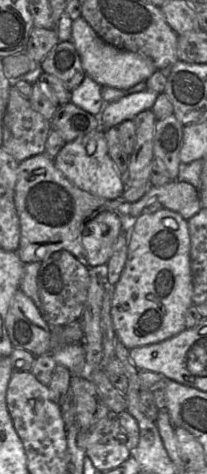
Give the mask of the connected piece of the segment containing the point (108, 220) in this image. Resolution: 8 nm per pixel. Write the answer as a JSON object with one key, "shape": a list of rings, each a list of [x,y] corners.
{"shape":[[[102,211],[91,217],[82,231],[85,264],[88,267],[105,267],[121,232],[123,232],[121,216],[116,213]]]}

